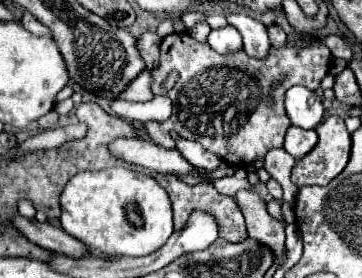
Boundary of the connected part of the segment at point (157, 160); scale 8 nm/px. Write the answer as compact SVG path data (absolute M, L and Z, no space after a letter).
M117 138L109 144L109 152L115 158L163 174L187 174L195 170L177 150L165 150L147 138Z

